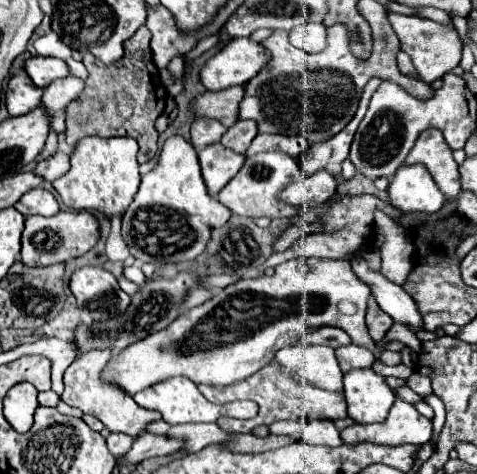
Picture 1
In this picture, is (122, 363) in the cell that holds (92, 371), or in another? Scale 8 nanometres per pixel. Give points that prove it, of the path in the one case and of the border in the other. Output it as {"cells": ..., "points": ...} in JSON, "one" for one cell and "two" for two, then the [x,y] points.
{"cells":"two","points":[[117,352],[117,355],[110,361],[110,364],[107,364],[105,371],[102,373],[102,379],[108,383],[115,383],[115,386]]}

